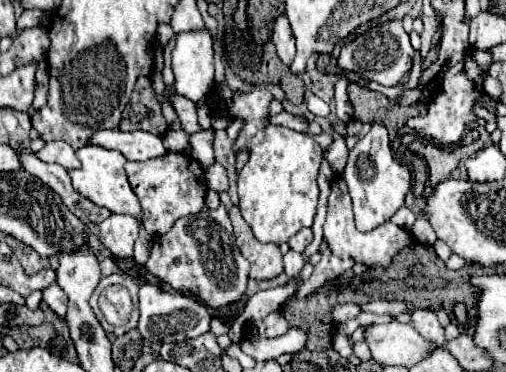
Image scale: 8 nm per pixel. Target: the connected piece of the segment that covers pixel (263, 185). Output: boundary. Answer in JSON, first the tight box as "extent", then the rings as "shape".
{"extent":[214,89,322,245],"shape":[[[256,89],[250,93],[236,93],[234,101],[228,105],[226,101],[214,101],[214,107],[228,113],[232,119],[240,117],[244,119],[244,129],[240,131],[238,139],[236,139],[236,149],[250,149],[250,159],[248,163],[240,169],[238,175],[238,195],[240,195],[240,213],[246,219],[246,223],[252,227],[254,235],[258,241],[262,243],[276,243],[282,245],[286,243],[292,235],[296,235],[300,229],[304,227],[312,227],[312,219],[316,213],[316,203],[318,203],[318,167],[320,167],[320,159],[322,159],[322,149],[320,145],[314,141],[312,135],[308,133],[298,133],[286,127],[276,127],[268,123],[268,105],[272,101],[270,91],[266,89]]]}

